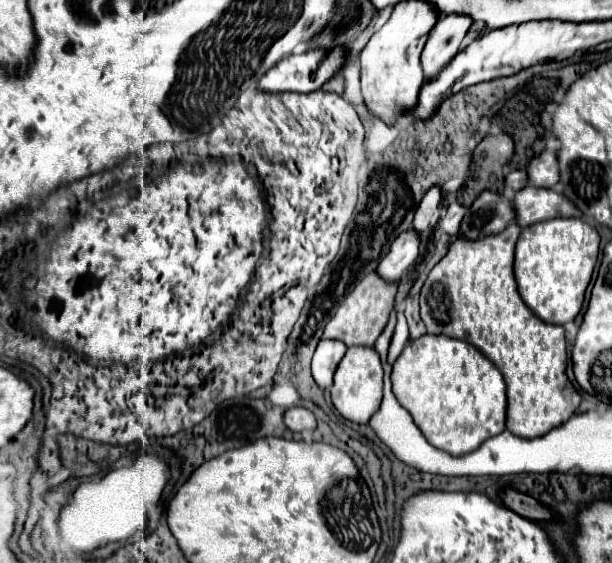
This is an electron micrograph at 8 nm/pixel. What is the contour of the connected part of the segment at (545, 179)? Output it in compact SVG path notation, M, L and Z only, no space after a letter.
M545 151L529 163L531 183L537 187L553 187L559 183L559 167L557 167L557 151Z

